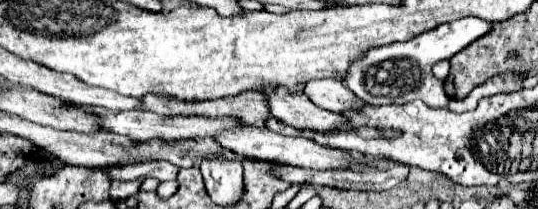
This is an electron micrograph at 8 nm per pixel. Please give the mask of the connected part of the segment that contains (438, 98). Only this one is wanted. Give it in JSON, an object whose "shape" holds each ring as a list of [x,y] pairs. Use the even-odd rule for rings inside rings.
{"shape":[[[460,18],[450,24],[442,24],[430,32],[422,32],[406,42],[394,42],[382,48],[370,48],[366,56],[350,64],[344,84],[366,104],[386,106],[386,104],[406,104],[414,98],[420,98],[430,108],[448,106],[450,98],[444,92],[442,80],[434,78],[432,66],[440,60],[448,60],[466,48],[470,42],[478,40],[492,30],[492,24],[480,18]]]}

